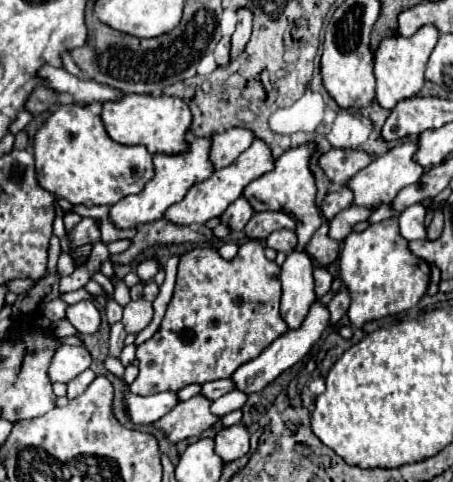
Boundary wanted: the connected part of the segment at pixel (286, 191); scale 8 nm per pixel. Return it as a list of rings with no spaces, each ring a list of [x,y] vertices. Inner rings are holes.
[[[301,145],[301,147],[295,147],[295,149],[289,149],[285,151],[279,159],[275,159],[275,167],[261,175],[259,179],[251,181],[245,191],[243,191],[243,197],[251,203],[253,207],[253,199],[263,203],[267,209],[271,211],[285,211],[287,215],[291,215],[295,221],[297,221],[297,227],[295,227],[295,233],[297,233],[297,247],[295,251],[303,251],[307,241],[311,239],[311,235],[321,227],[323,219],[321,219],[321,213],[315,205],[315,179],[309,171],[309,157],[313,153],[313,145]]]

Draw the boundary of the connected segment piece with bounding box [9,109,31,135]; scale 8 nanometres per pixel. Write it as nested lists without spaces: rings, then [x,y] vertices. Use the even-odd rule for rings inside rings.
[[[21,109],[21,111],[17,113],[17,117],[15,117],[15,121],[9,125],[9,131],[11,131],[13,135],[17,135],[29,121],[31,121],[31,113],[27,113],[25,109]]]

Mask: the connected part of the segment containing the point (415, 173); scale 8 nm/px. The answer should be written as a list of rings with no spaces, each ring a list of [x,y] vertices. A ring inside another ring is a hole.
[[[415,139],[403,141],[403,143],[395,145],[393,149],[389,149],[385,155],[375,157],[365,169],[361,169],[355,177],[351,177],[347,187],[353,191],[353,205],[365,207],[365,209],[377,209],[381,205],[391,205],[395,195],[403,187],[417,183],[425,169],[419,163],[413,161],[415,151],[417,151],[417,141]]]

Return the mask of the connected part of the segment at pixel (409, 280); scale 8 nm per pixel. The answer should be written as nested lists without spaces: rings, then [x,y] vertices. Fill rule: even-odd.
[[[395,219],[375,223],[361,233],[351,233],[343,241],[339,267],[343,285],[351,293],[351,307],[347,311],[351,327],[361,327],[367,321],[415,307],[427,291],[431,273],[429,263],[409,251],[407,239],[401,237]]]

